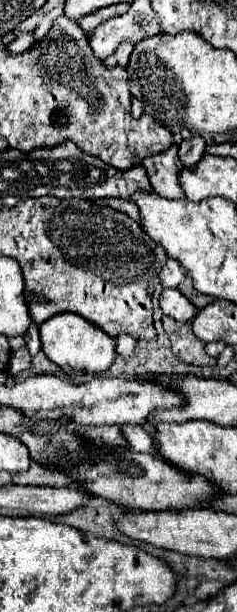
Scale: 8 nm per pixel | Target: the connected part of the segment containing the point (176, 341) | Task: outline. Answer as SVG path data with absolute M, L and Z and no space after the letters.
M163 317L163 325L171 339L171 349L181 361L189 365L215 365L215 359L205 353L205 343L193 335L191 323L179 323L171 317Z

